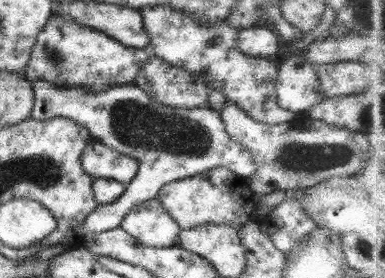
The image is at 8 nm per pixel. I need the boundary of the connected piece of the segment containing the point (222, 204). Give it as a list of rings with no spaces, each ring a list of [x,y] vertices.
[[[218,167],[206,172],[173,181],[164,185],[157,198],[180,229],[193,229],[200,225],[243,225],[251,220],[256,211],[255,201],[251,201],[253,191],[246,189],[246,179],[226,167]]]

